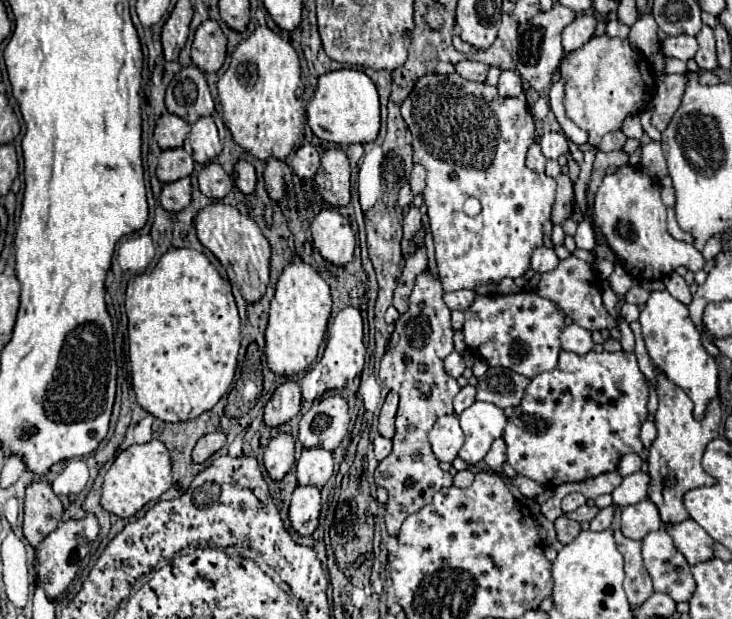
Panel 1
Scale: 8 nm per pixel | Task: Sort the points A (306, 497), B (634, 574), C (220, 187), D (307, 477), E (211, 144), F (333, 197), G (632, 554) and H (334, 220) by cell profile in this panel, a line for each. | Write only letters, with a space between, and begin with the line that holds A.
A
B G
C
D
E
F
H

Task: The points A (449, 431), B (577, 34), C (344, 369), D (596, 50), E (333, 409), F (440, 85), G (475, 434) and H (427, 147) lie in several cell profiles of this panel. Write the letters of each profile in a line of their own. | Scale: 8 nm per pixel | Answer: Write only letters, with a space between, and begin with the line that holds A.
A
B
C
D
E
F H
G

